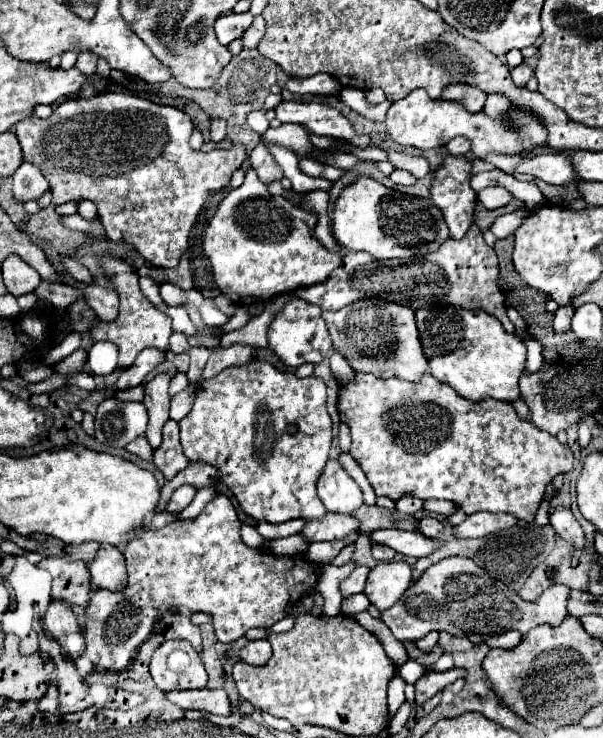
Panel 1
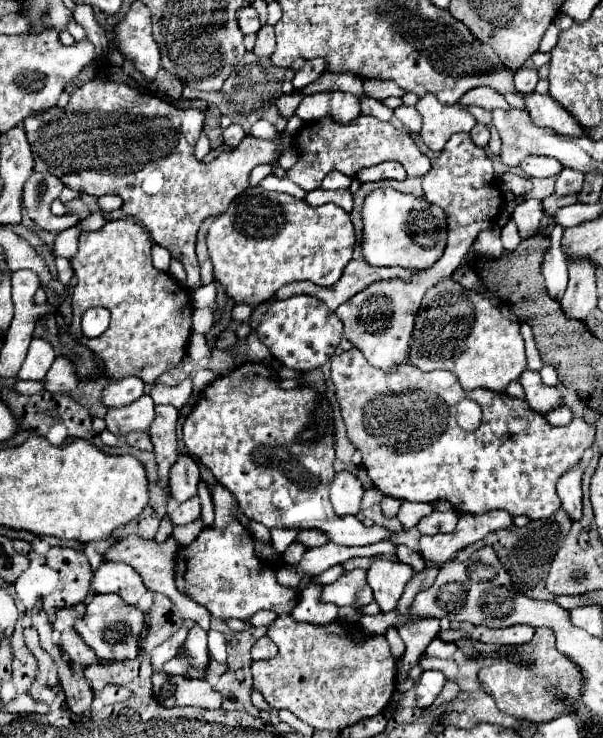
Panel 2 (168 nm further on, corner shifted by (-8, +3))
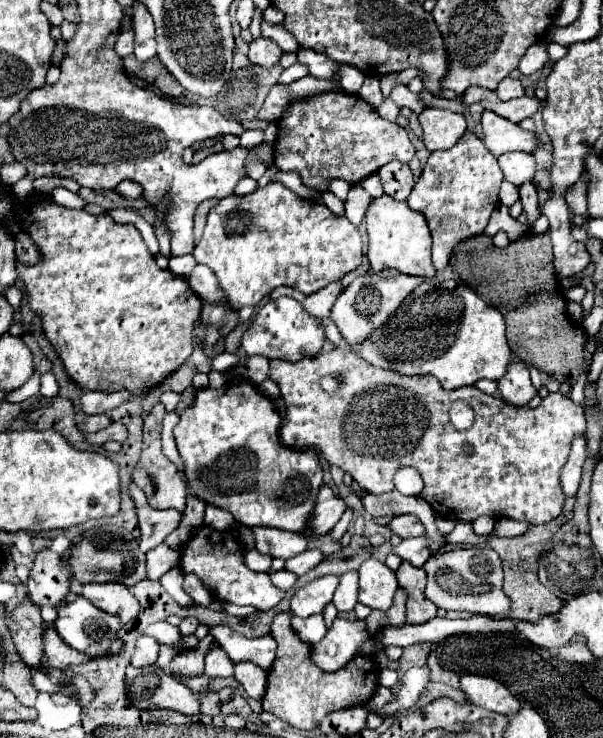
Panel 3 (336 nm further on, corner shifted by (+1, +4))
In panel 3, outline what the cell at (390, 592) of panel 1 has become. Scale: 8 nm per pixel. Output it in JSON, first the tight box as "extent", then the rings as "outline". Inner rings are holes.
{"extent":[358,558,398,610],"outline":[[[368,558],[361,564],[358,574],[358,601],[372,610],[388,610],[392,606],[394,592],[398,590],[396,574],[376,558]]]}

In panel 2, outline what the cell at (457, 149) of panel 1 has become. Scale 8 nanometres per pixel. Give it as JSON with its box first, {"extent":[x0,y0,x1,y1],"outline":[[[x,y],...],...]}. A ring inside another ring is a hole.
{"extent":[469,125,489,147],"outline":[[[475,125],[475,129],[469,133],[469,137],[473,139],[473,143],[477,145],[477,147],[487,147],[487,143],[489,143],[489,131],[483,127],[483,125]]]}

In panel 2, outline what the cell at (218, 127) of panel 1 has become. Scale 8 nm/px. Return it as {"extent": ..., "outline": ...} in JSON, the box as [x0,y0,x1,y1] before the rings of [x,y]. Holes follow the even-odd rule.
{"extent":[223,123,245,147],"outline":[[[231,123],[229,127],[225,127],[225,129],[223,129],[223,137],[225,137],[225,143],[227,143],[227,145],[235,147],[235,145],[239,145],[239,141],[245,137],[245,131],[243,131],[243,127],[241,127],[241,125]]]}

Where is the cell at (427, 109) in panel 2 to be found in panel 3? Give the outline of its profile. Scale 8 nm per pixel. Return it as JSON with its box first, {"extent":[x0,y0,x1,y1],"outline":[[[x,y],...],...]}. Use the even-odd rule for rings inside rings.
{"extent":[418,108,466,152],"outline":[[[428,108],[418,116],[418,120],[424,130],[424,144],[430,152],[452,148],[466,130],[464,116],[450,110]]]}

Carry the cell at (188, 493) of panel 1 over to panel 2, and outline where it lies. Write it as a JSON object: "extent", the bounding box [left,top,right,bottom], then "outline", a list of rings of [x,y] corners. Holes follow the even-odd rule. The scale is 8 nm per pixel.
{"extent":[169,495,201,525],"outline":[[[193,495],[193,499],[187,499],[185,503],[181,503],[169,517],[171,517],[173,525],[185,525],[185,523],[197,519],[199,515],[201,515],[201,505],[199,505],[197,495]]]}

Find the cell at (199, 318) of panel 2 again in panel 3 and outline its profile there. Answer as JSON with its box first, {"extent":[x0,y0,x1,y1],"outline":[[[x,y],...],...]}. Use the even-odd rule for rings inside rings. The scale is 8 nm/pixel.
{"extent":[192,182,362,310],"outline":[[[270,182],[248,196],[228,196],[220,200],[210,210],[204,236],[196,244],[192,256],[198,264],[206,264],[214,270],[222,290],[230,298],[230,304],[240,310],[244,306],[258,306],[278,286],[292,286],[304,294],[312,294],[342,280],[362,264],[362,238],[348,218],[338,218],[324,204],[314,206],[296,196],[284,184]]]}

